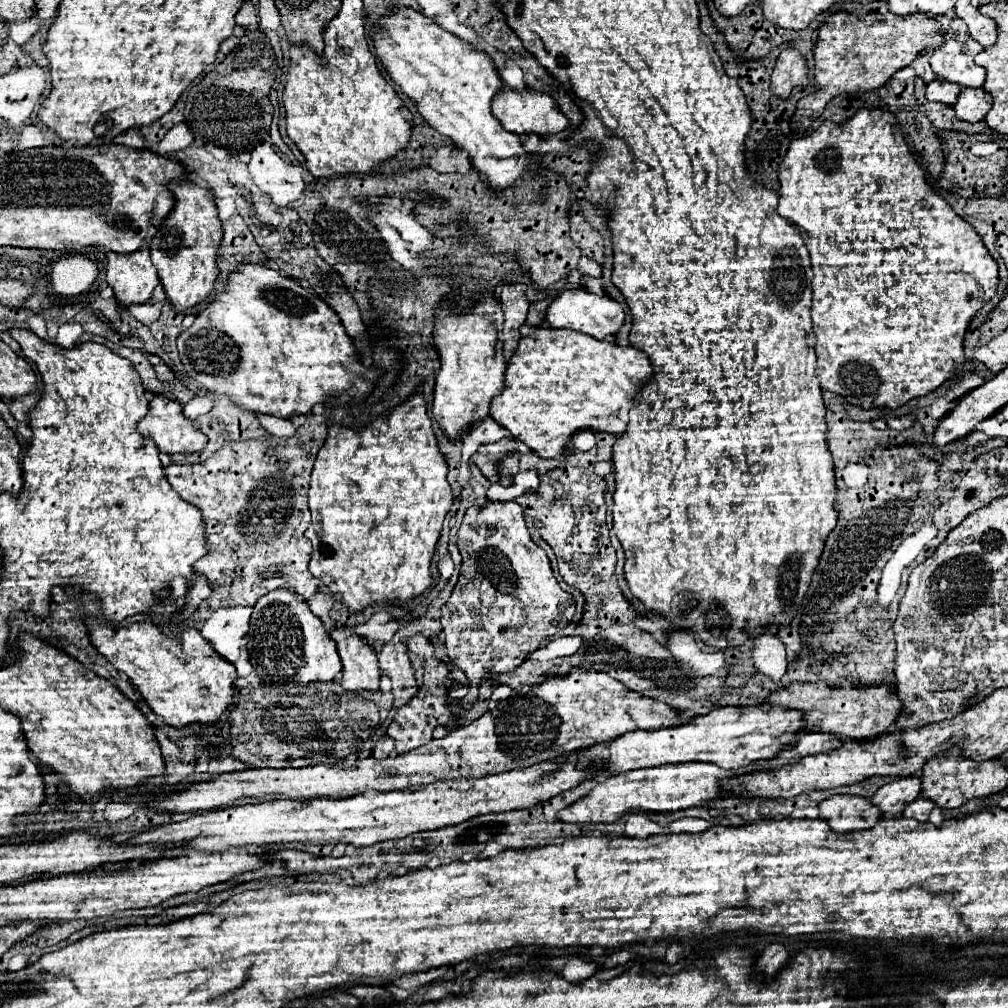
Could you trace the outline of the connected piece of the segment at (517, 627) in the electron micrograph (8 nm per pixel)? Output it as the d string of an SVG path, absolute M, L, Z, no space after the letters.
M488 501L480 509L468 509L458 529L458 549L462 555L460 579L446 605L442 605L440 621L446 635L446 655L470 681L470 691L462 699L462 707L470 709L478 697L478 685L482 679L488 675L510 673L522 665L532 651L542 647L572 621L576 603L574 597L558 585L546 551L532 541L522 507L516 501Z

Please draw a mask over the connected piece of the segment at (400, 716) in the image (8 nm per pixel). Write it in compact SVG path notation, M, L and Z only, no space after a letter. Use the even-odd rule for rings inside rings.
M422 635L412 637L412 639L408 641L408 647L410 647L412 653L416 653L416 655L420 655L420 657L424 659L424 685L418 689L416 697L412 697L402 709L396 711L394 721L388 725L388 737L392 737L392 739L396 741L396 751L398 751L398 755L404 755L404 753L408 753L408 751L412 751L412 749L418 749L418 747L430 743L430 741L432 741L432 731L434 731L434 727L438 727L438 725L450 727L452 731L460 727L460 725L452 725L458 715L452 713L452 709L450 709L450 705L452 705L452 701L450 701L450 697L448 697L450 689L448 689L446 685L442 685L444 681L452 681L452 679L450 679L448 663L436 657L434 645L430 643L430 639L426 639L426 637L422 637Z

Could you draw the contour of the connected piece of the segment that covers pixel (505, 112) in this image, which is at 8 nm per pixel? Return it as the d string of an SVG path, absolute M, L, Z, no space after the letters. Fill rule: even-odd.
M502 89L496 97L494 97L494 103L492 103L492 113L502 123L502 127L506 131L512 131L512 133L518 133L518 135L532 135L534 133L534 135L546 137L546 135L556 135L570 125L568 117L558 109L556 101L546 93L532 91L532 89L526 89L526 91Z

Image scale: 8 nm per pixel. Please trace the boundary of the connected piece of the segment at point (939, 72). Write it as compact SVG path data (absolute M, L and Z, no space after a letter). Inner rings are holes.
M952 19L950 29L944 33L944 43L938 49L928 49L928 61L938 79L952 81L960 87L982 87L986 69L974 63L976 53L984 47L968 35L962 19Z

